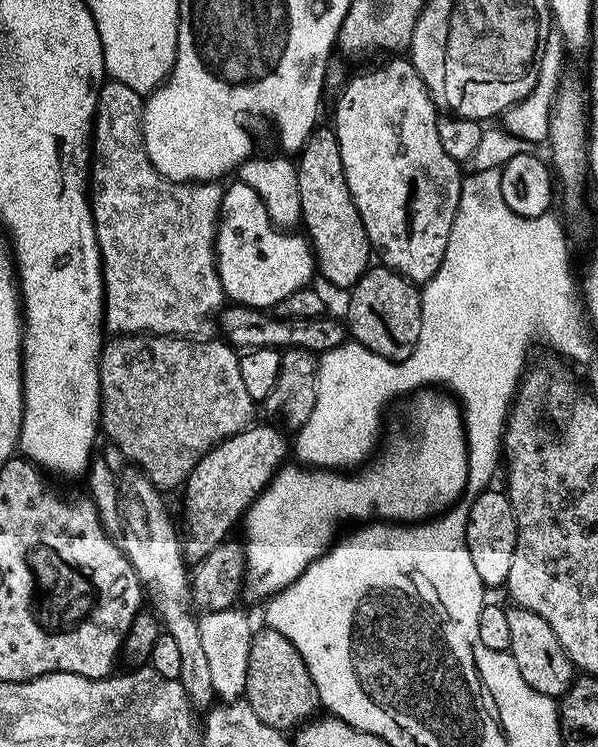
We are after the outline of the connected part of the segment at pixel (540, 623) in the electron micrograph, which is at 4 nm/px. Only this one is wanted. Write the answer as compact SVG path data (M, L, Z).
M508 608L506 614L508 625L510 626L510 646L508 652L514 658L514 666L518 666L518 674L522 674L522 679L526 686L530 686L538 694L559 698L564 695L564 691L572 685L574 679L574 665L571 658L564 652L562 642L558 642L558 634L550 630L550 622L534 610Z

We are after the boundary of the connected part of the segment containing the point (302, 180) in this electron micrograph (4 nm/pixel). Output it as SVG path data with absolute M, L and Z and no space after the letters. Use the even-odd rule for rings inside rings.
M317 127L315 131L313 131L312 137L306 141L304 147L300 149L298 159L295 161L295 166L296 173L298 174L298 191L302 194L302 210L304 211L304 215L302 217L302 228L305 228L303 231L306 233L307 239L312 245L315 267L318 269L319 275L321 272L321 274L324 275L334 287L344 288L343 290L350 290L358 282L358 278L362 278L362 274L368 271L370 265L373 263L374 253L372 250L372 244L368 241L366 226L362 226L362 218L358 214L358 206L354 206L354 198L350 198L350 186L346 186L346 174L344 173L344 167L342 166L342 150L336 141L335 131L333 131L331 127Z

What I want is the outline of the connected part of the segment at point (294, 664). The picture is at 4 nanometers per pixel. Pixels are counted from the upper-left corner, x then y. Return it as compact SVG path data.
M264 626L261 629L252 634L243 699L266 726L281 730L299 729L305 721L317 715L316 708L321 707L320 695L316 693L310 670L306 662L302 662L302 654L298 654L294 642L273 628Z

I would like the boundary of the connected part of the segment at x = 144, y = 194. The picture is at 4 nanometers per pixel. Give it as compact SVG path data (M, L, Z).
M109 79L100 87L90 145L90 203L104 275L104 326L112 334L208 338L226 297L216 273L216 223L224 188L216 182L173 184L150 162L144 145L141 93Z

